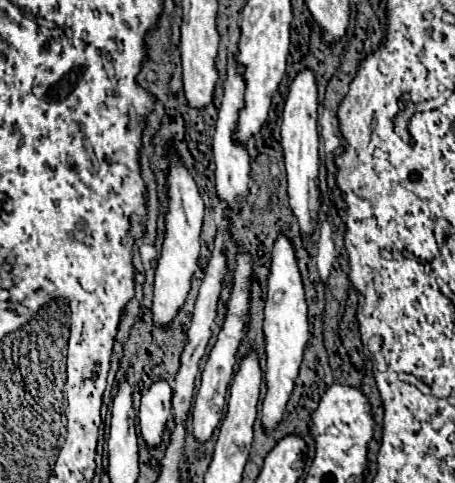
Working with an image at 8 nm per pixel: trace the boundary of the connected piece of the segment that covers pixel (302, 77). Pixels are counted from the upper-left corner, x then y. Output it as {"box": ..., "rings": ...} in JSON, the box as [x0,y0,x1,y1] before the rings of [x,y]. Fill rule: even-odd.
{"box":[282,69,320,235],"rings":[[[300,69],[288,87],[288,97],[282,113],[282,151],[286,159],[288,173],[288,197],[290,207],[298,219],[298,225],[304,235],[310,235],[316,225],[318,209],[320,209],[320,189],[318,189],[318,131],[316,131],[316,79],[312,69]]]}

